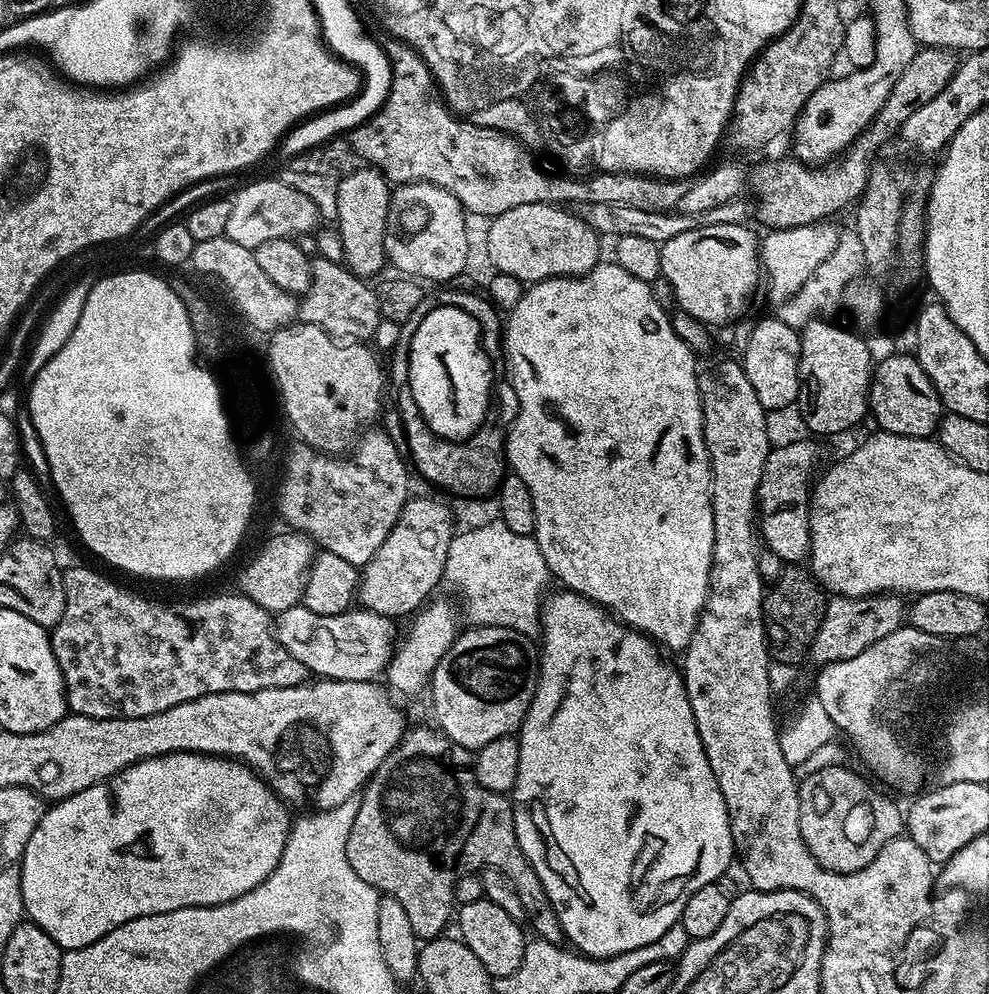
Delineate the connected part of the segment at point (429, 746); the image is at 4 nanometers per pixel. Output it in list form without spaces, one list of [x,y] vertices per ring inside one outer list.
[[[409,727],[405,731],[400,745],[384,759],[382,766],[378,766],[359,797],[358,814],[346,844],[346,856],[354,874],[358,874],[362,882],[374,886],[377,892],[398,898],[410,917],[414,934],[427,942],[439,937],[445,931],[443,928],[447,926],[448,919],[451,916],[453,919],[456,884],[461,876],[496,868],[514,882],[514,890],[518,890],[518,898],[522,898],[527,919],[532,919],[532,928],[536,931],[533,933],[546,942],[560,944],[564,940],[564,932],[560,928],[558,914],[538,874],[534,874],[534,866],[530,866],[526,854],[522,854],[522,846],[518,846],[511,799],[503,792],[486,790],[486,786],[478,782],[473,765],[464,761],[464,756],[465,753],[435,727]]]

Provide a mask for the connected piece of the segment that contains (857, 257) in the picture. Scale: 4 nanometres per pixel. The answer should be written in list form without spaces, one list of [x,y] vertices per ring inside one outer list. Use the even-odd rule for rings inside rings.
[[[848,228],[841,231],[838,244],[834,252],[821,262],[819,266],[810,274],[810,278],[799,287],[791,298],[779,301],[773,315],[775,319],[785,322],[786,325],[797,330],[804,328],[813,319],[826,314],[828,310],[838,308],[843,301],[846,286],[859,279],[865,271],[865,255],[863,253],[862,242],[859,241],[855,229]]]

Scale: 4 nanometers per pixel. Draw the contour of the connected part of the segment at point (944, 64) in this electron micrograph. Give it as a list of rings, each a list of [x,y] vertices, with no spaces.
[[[921,47],[916,53],[914,62],[906,66],[906,71],[898,82],[894,82],[894,90],[890,98],[878,110],[875,120],[857,136],[855,142],[835,160],[823,166],[809,166],[795,158],[789,158],[779,164],[776,160],[768,160],[750,172],[750,192],[760,196],[754,200],[754,216],[765,224],[765,229],[793,228],[827,221],[844,207],[855,205],[864,193],[868,171],[877,159],[876,151],[891,136],[899,133],[900,127],[918,110],[918,106],[926,106],[930,98],[942,94],[958,67],[958,56],[950,48]]]

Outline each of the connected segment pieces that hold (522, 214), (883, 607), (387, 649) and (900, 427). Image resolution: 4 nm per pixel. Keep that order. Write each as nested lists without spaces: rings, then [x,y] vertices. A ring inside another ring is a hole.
[[[527,204],[514,206],[502,214],[491,217],[488,228],[488,260],[493,269],[502,274],[510,274],[525,282],[549,280],[555,276],[585,276],[587,272],[601,263],[601,237],[579,215],[576,216],[564,206],[554,204]]]
[[[881,594],[879,596],[842,596],[833,595],[824,605],[822,626],[814,634],[810,649],[810,660],[816,666],[832,664],[835,660],[848,660],[854,654],[862,654],[866,646],[882,642],[886,634],[902,627],[906,620],[906,604],[899,595]]]
[[[303,603],[295,604],[290,610],[279,613],[274,620],[274,631],[277,640],[283,648],[302,666],[308,668],[313,677],[325,680],[349,680],[350,682],[362,682],[363,680],[375,681],[376,675],[383,673],[392,660],[394,640],[392,644],[393,617],[383,616],[377,612],[367,610],[349,610],[342,614],[327,616],[326,614],[314,614],[314,610],[305,608]]]
[[[895,354],[875,365],[872,382],[868,385],[868,406],[870,413],[877,418],[881,432],[922,438],[931,437],[940,427],[942,405],[938,390],[934,390],[930,378],[926,378],[926,370],[922,370],[912,354]]]

